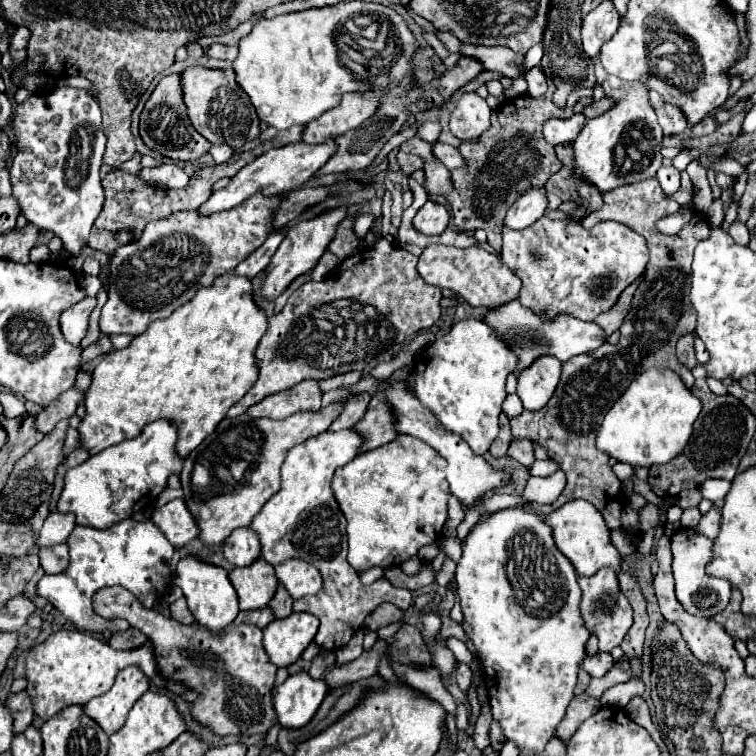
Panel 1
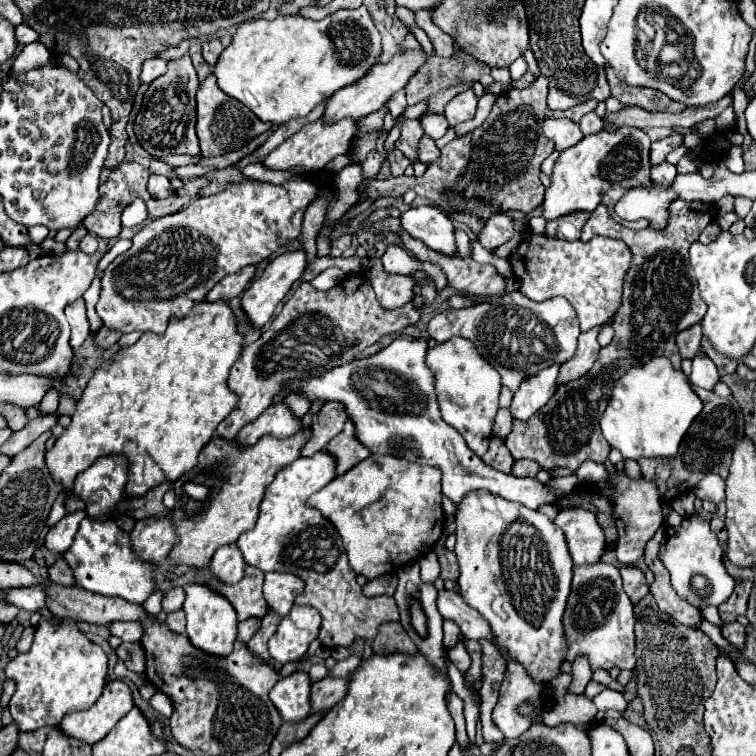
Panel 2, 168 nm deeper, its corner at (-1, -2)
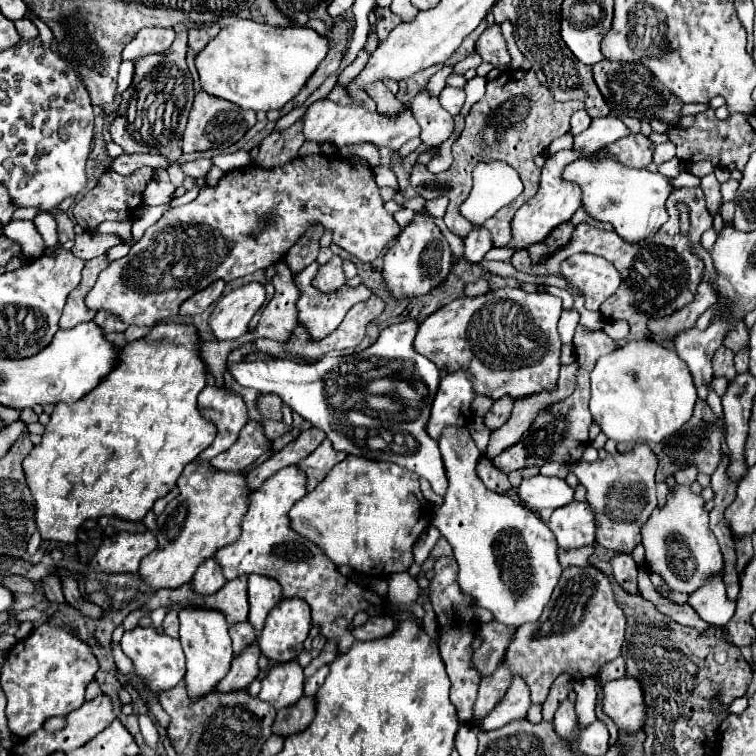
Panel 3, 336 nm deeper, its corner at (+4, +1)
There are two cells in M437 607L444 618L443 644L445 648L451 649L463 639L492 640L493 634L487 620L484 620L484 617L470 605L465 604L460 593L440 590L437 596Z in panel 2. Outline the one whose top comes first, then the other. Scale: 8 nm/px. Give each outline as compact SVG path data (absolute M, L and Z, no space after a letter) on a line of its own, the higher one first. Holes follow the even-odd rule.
M440 590L437 596L437 607L442 618L451 620L460 627L463 639L492 640L493 634L487 620L484 620L484 617L470 605L465 604L460 593Z
M444 619L443 623L443 644L445 648L451 649L463 641L460 627L453 621Z

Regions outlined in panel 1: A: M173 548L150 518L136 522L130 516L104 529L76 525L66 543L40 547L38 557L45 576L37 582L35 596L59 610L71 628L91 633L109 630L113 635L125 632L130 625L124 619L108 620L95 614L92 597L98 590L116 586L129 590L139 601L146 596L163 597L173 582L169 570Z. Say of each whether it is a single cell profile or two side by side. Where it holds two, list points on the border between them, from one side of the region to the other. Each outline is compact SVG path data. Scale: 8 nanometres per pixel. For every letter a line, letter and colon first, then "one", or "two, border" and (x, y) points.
A: two, border (66, 543), (69, 555), (66, 568), (58, 573), (45, 574)

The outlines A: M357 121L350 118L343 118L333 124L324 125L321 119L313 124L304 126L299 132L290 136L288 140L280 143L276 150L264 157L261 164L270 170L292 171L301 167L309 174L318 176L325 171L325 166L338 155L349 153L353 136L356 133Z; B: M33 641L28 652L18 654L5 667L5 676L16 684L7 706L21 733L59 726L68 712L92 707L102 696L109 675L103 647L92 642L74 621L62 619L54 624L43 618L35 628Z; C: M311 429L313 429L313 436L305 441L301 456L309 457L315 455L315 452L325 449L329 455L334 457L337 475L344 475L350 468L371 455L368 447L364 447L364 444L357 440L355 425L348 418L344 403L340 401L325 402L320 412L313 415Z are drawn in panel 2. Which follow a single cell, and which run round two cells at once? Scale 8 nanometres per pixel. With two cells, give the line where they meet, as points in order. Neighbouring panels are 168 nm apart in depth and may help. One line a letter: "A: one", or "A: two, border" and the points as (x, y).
A: one
B: one
C: two, border (348, 418), (339, 432), (327, 442), (324, 446), (325, 448)

